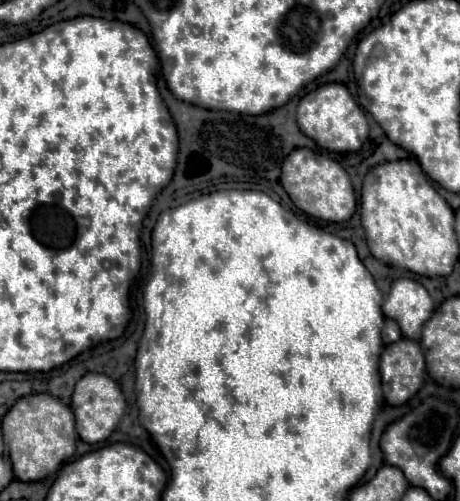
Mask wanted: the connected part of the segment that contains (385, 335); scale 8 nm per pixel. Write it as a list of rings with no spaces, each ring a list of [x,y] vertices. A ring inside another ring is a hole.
[[[386,319],[386,325],[384,325],[384,331],[382,331],[382,339],[384,339],[384,343],[388,345],[388,343],[394,343],[394,341],[398,341],[402,335],[400,335],[400,327],[398,327],[398,323],[394,323],[392,319]]]

